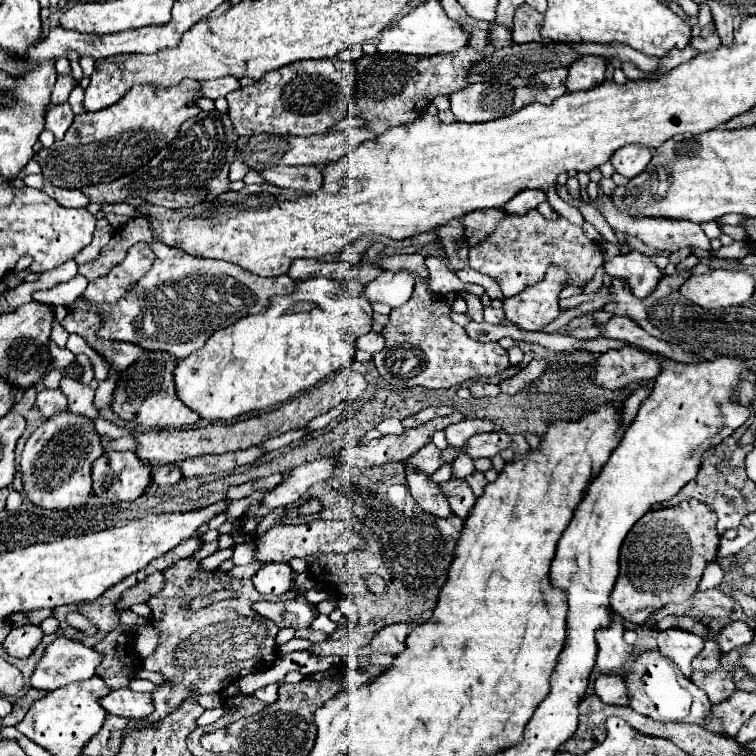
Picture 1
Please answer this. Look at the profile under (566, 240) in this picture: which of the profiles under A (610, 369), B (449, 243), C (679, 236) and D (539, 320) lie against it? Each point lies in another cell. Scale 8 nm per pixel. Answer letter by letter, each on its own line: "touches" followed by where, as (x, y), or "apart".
A: apart
B: touches (468, 255)
C: apart
D: touches (543, 278)

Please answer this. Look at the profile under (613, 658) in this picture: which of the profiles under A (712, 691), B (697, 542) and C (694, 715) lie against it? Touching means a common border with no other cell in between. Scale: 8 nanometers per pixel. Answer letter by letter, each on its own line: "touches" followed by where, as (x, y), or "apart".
A: apart
B: touches (619, 615)
C: touches (626, 664)

